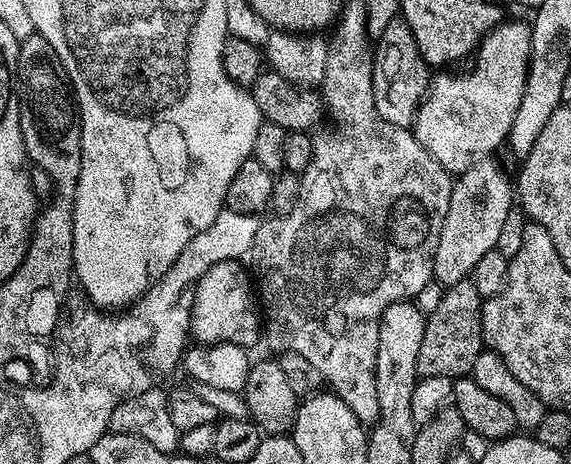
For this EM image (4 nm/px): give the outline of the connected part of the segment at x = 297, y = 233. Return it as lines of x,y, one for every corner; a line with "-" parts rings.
360,30
356,36
354,34
347,34
342,37
343,41
340,42
339,45
334,45
331,48
331,53
329,54
329,66
325,70
325,78
323,79
323,83
321,85
321,96
325,101
326,111
329,113
329,118
331,114
331,120
335,123
335,133
332,134
331,137
327,140
327,145
324,146
323,149
316,151
313,156
313,169
315,168
315,172
311,172
312,170
307,170
302,173
300,182
299,182
299,197
297,198
297,202
293,206
293,210
287,216
276,216
272,215
270,217
271,220
264,219
262,223
259,225
259,229
257,230
257,234
253,238
253,246
251,247
249,253
249,261
251,260
251,264
249,263
249,271
253,277
254,287
257,289
258,299
261,301
262,311
265,313
265,340
268,340
269,343
272,344
273,347
276,348
276,353
282,354
287,352
292,352
293,354
299,354
302,358
307,358
309,362
313,364
314,367
320,372
322,379
326,381
329,385
330,391
334,392
336,396
342,398
345,402
345,406
349,406
349,410
353,410
353,414
357,414
357,418
361,421
364,426
371,426
379,420
379,399
377,398
377,388
375,386
375,347
377,346
377,338
379,337
379,315
386,310
389,306
393,306
394,304
400,302
410,301
412,298
415,298
415,295
418,294
419,291
422,290
423,287
426,286
427,283
432,283
433,280
433,257
435,251
437,250
437,242
441,238
441,230
443,229
443,223
445,222
445,214
449,210
449,202
451,201
451,186
453,183
452,173
445,171
440,164
438,164
434,158
431,157
429,153
427,153
424,148
422,148
415,138
414,131
408,130
406,128
398,128
396,124
390,124
389,122
385,122
385,118
380,114
377,110
377,106
375,105
375,101
377,99
375,94
375,87
373,86
373,82
371,79
373,78
373,70
375,69
373,63
373,48
367,45
369,42
369,36
366,31

